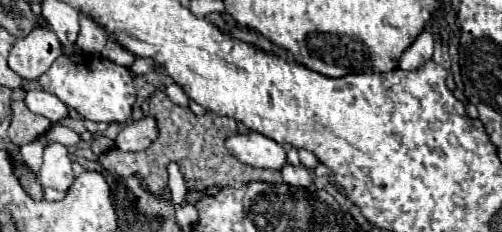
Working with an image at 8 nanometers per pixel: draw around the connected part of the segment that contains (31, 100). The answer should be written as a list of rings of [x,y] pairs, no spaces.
[[[27,90],[25,94],[25,104],[29,106],[31,112],[41,114],[49,118],[51,122],[57,122],[59,118],[67,116],[67,106],[53,94],[45,90]]]

